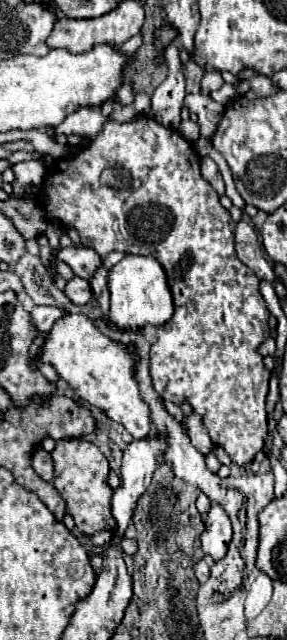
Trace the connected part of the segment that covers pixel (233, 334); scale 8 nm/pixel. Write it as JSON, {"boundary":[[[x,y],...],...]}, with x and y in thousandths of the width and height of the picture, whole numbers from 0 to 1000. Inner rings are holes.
{"boundary":[[[530,181],[460,191],[376,188],[362,203],[293,234],[258,247],[195,250],[167,263],[139,294],[139,316],[153,316],[153,331],[174,344],[209,347],[230,359],[258,356],[286,381],[321,388],[355,406],[397,391],[557,406],[585,428],[613,484],[578,506],[551,509],[551,531],[523,547],[537,606],[571,625],[606,631],[655,625],[676,644],[704,650],[739,691],[780,697],[815,725],[871,722],[913,703],[934,675],[927,616],[941,578],[920,575],[899,541],[941,525],[941,488],[899,453],[906,434],[822,400],[822,350],[760,316],[746,294],[697,275],[697,247],[669,225],[620,203],[551,194]]]}

